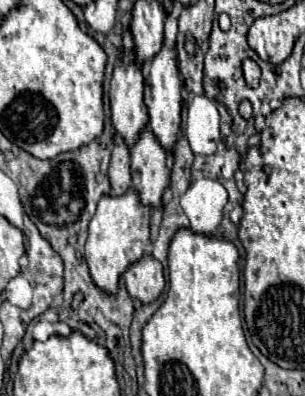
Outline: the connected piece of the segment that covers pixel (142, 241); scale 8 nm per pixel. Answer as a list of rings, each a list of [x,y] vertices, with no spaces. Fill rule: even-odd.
[[[133,189],[125,195],[103,197],[97,205],[97,213],[89,223],[89,237],[85,245],[85,261],[93,283],[107,295],[115,295],[119,289],[119,279],[127,271],[127,265],[141,261],[149,245],[149,215],[151,209],[139,203]]]

